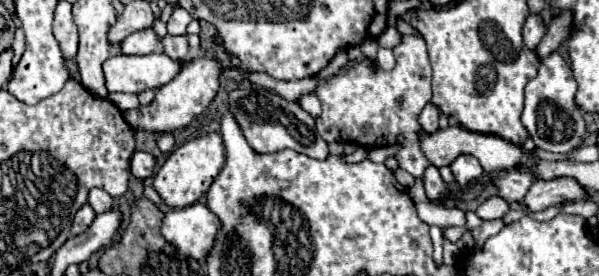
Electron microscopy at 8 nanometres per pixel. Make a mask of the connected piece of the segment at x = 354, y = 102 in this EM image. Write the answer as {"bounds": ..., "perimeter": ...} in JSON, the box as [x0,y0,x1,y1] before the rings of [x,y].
{"bounds":[314,36,432,178],"perimeter":[[[402,36],[394,48],[396,66],[386,72],[376,60],[364,58],[342,68],[328,80],[322,80],[314,94],[322,104],[322,114],[316,118],[316,130],[330,142],[356,144],[364,150],[380,146],[398,146],[394,158],[398,168],[410,172],[414,178],[422,178],[430,160],[424,156],[420,142],[424,130],[418,124],[418,114],[432,98],[432,70],[426,54],[426,42],[422,36]]]}

